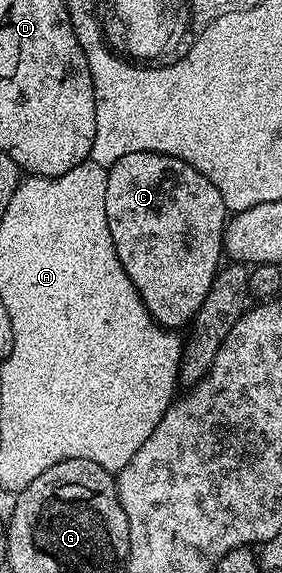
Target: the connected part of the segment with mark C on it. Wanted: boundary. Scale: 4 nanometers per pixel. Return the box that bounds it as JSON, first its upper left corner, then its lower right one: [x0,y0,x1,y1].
[106,153,229,331]

